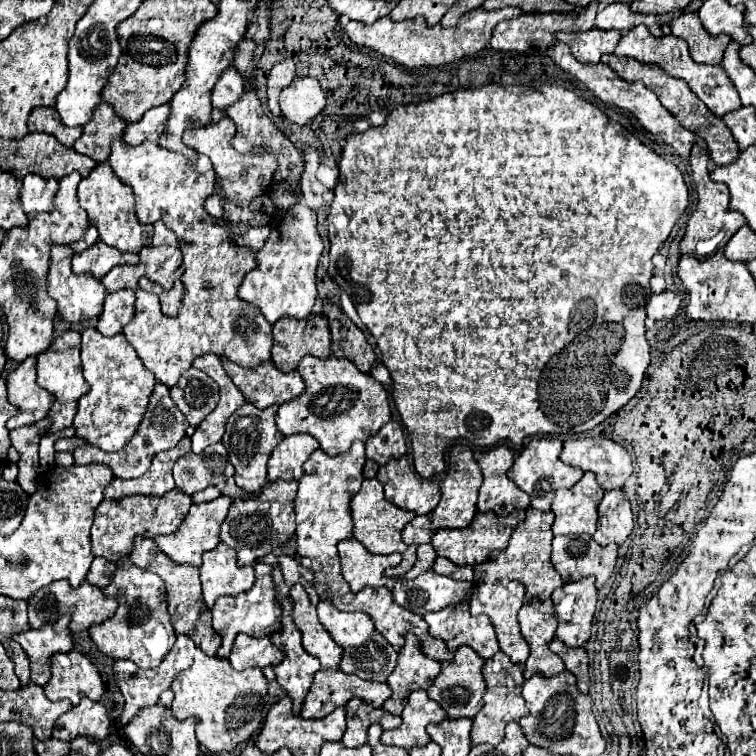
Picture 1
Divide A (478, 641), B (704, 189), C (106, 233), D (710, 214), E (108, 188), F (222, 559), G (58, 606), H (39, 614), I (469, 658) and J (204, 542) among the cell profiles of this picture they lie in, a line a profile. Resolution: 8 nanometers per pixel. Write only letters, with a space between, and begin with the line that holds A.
A
B D
C E
F
G H
I
J

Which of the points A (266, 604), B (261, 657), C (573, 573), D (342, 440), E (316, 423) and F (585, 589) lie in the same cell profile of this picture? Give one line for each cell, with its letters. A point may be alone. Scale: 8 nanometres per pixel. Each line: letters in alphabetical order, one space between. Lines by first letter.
A
B
C
D E
F

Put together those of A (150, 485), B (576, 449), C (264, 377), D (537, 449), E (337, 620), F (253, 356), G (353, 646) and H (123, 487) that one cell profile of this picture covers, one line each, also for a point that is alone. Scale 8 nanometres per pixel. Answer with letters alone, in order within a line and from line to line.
A H
B
C
D
E G
F

